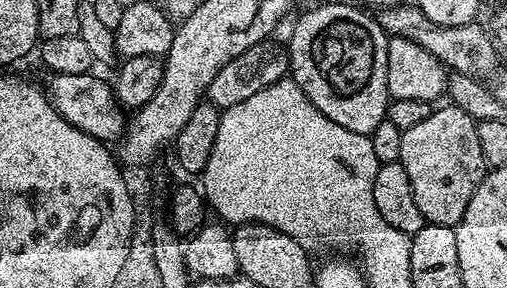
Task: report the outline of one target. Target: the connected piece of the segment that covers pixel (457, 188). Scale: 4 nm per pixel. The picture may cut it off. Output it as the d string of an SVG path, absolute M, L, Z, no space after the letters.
M451 104L445 106L433 109L432 114L426 120L422 120L417 127L404 130L399 162L410 177L414 200L417 201L425 221L429 225L455 227L465 214L470 197L487 174L488 165L482 152L482 146L478 141L476 120L457 106Z

